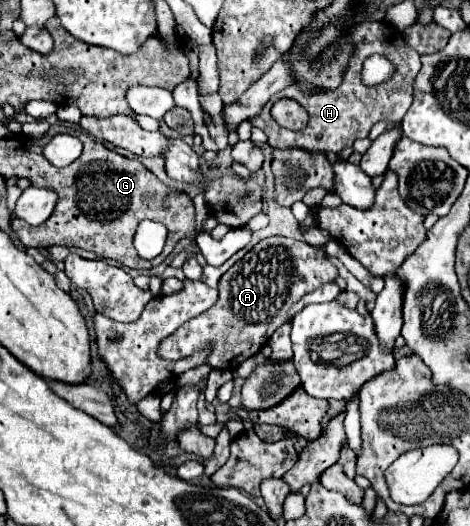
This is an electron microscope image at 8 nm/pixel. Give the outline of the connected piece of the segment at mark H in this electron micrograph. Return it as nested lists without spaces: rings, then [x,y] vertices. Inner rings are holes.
[[[363,21],[359,25],[353,27],[351,31],[351,41],[355,41],[355,55],[349,61],[347,73],[343,77],[343,83],[339,85],[339,89],[335,91],[317,91],[313,95],[303,95],[297,87],[291,89],[283,89],[281,93],[277,93],[275,97],[271,97],[271,101],[263,107],[263,111],[251,119],[251,123],[259,129],[263,129],[269,137],[269,145],[273,149],[307,149],[309,153],[339,153],[345,147],[351,147],[355,139],[367,137],[371,127],[377,121],[389,119],[389,121],[401,121],[403,115],[407,113],[411,101],[413,101],[413,81],[419,73],[421,61],[419,61],[419,53],[415,49],[411,49],[403,35],[399,35],[391,25],[387,25],[385,21]],[[367,55],[385,55],[389,61],[393,61],[397,65],[397,71],[393,75],[391,81],[377,85],[377,87],[365,87],[359,79],[361,75],[361,67],[363,61],[367,59]],[[289,97],[295,99],[307,113],[309,113],[309,123],[305,129],[301,131],[289,131],[279,127],[273,117],[271,117],[271,107],[275,101]]]

